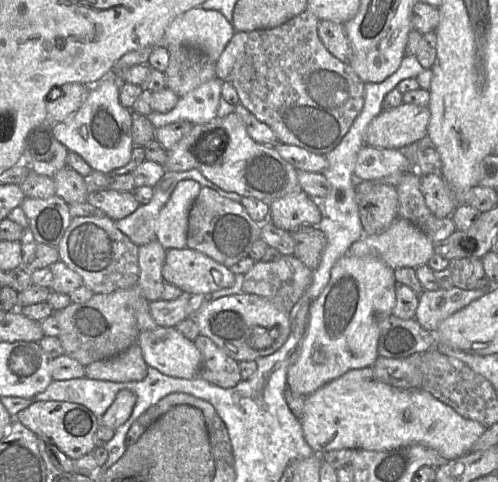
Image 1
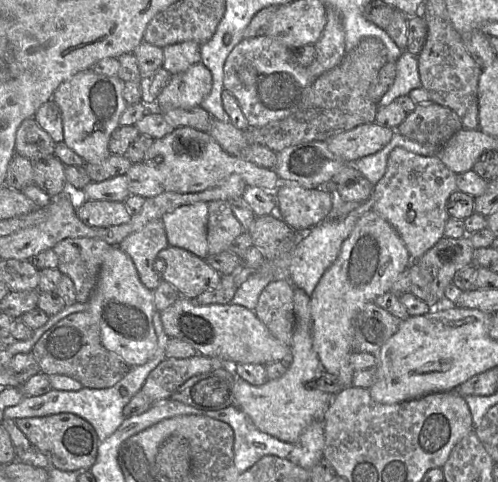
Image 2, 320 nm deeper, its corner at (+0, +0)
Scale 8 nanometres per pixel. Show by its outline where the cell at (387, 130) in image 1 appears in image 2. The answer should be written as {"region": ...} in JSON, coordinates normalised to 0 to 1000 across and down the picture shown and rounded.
{"region":[[[731,257],[681,276],[657,293],[661,311],[695,340],[707,340],[771,307],[795,270],[759,259]]]}

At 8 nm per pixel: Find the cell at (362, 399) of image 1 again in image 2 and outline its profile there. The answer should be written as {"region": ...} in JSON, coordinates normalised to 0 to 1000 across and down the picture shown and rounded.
{"region":[[[600,598],[590,600],[590,654],[592,680],[570,778],[556,786],[538,786],[526,799],[504,799],[474,782],[466,805],[468,838],[486,851],[522,894],[586,921],[627,876],[649,873],[669,822],[675,820],[616,803],[651,766],[629,724],[622,614]]]}

